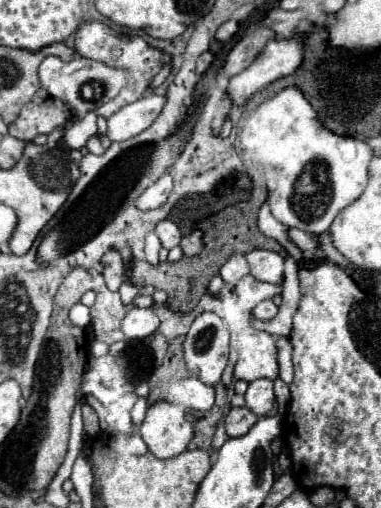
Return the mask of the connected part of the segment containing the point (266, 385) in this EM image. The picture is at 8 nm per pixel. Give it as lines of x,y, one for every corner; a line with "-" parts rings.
255,379
249,383
249,389
245,393
247,407
257,415
263,417
271,411
275,393
273,393
273,381
271,379

